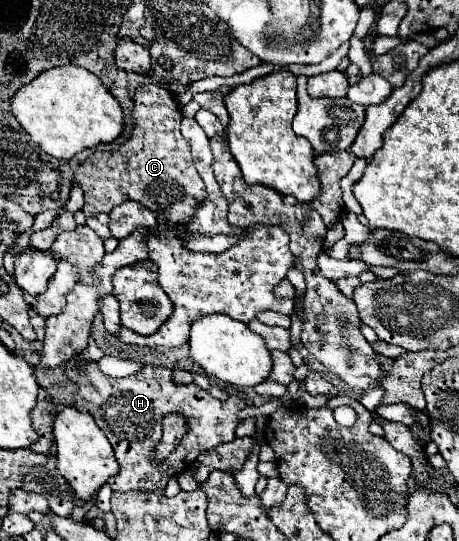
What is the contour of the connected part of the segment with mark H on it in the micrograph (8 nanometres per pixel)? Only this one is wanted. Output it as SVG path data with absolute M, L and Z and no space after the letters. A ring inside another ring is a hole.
M70 360L64 366L64 372L78 386L78 396L72 406L80 412L92 414L96 418L98 428L106 434L114 448L120 472L112 476L108 484L112 490L118 492L164 490L170 476L178 476L188 466L192 468L202 452L234 440L234 432L240 424L238 412L246 406L246 402L238 396L230 396L226 402L220 402L194 382L176 384L172 370L164 366L144 366L134 376L110 378L100 372L96 362L82 362L82 366L74 366L74 362ZM170 412L180 414L184 418L192 418L192 424L190 430L178 442L176 450L162 462L154 462L152 452L162 438L162 416Z

